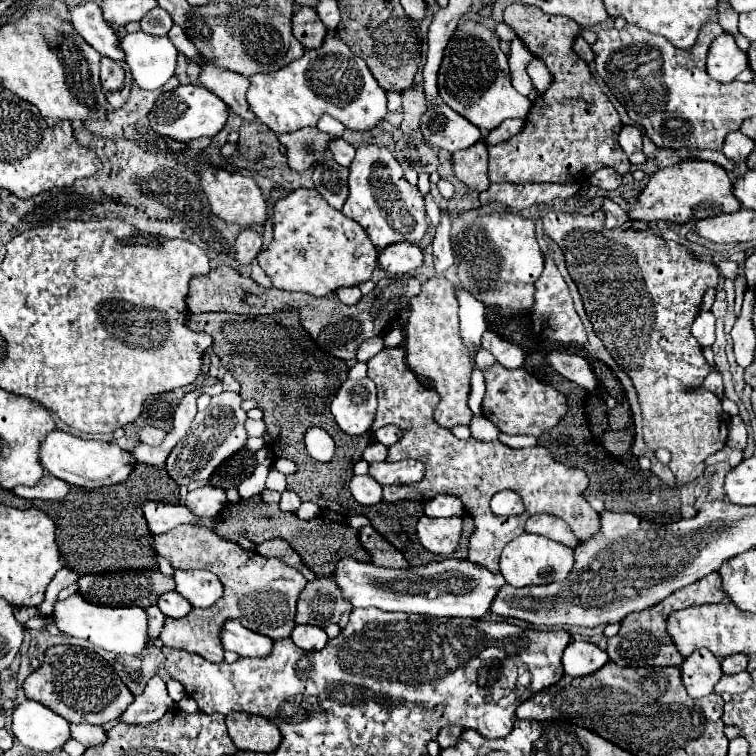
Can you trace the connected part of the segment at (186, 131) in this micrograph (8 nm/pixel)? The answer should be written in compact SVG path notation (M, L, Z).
M193 83L179 85L177 89L159 95L149 113L149 127L157 135L169 137L179 143L187 143L197 137L213 137L223 129L225 121L227 121L227 105L209 89Z

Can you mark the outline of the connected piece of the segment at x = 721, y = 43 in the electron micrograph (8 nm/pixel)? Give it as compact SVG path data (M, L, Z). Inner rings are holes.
M729 33L719 35L707 55L707 73L719 83L733 81L741 71L749 67L747 55L737 47L735 39Z

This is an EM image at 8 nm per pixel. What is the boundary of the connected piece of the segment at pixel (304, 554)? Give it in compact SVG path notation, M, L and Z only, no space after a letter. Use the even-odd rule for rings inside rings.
M259 495L239 501L239 503L227 503L221 511L223 523L215 529L221 537L237 541L237 535L247 535L257 545L267 539L285 539L305 561L305 565L317 575L317 577L333 577L333 569L341 557L353 557L357 561L371 563L369 553L359 543L359 531L349 527L347 523L337 523L331 519L315 517L311 521L297 519L295 513L283 513L277 503L265 503Z

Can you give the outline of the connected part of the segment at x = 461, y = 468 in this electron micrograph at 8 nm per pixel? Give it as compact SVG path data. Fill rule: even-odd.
M385 347L383 353L377 353L373 359L367 361L367 375L373 379L373 383L377 385L377 417L375 417L372 431L383 427L383 425L397 425L401 429L401 441L397 441L397 445L389 447L387 453L387 461L401 461L401 459L419 459L425 465L425 477L419 483L413 485L389 485L383 487L383 501L401 501L401 499L409 499L409 501L429 501L439 493L447 493L447 495L455 495L463 501L465 509L469 511L469 515L475 519L475 533L471 535L469 541L469 557L475 565L483 565L485 569L489 569L491 573L499 571L499 555L503 551L503 547L519 537L525 531L525 521L535 515L535 513L549 513L549 515L557 515L563 521L569 523L571 531L581 539L591 539L597 531L599 531L599 515L595 509L591 509L591 505L587 503L587 499L583 497L589 479L581 469L573 469L567 467L563 463L559 463L549 449L535 445L531 449L511 449L507 445L503 445L501 441L491 441L491 443L483 443L477 439L467 439L461 441L457 439L449 429L443 429L441 425L437 425L433 421L433 409L437 407L437 393L435 389L427 389L419 383L419 379L415 377L415 373L405 365L405 351L401 347ZM503 489L511 489L515 493L519 493L525 501L525 513L523 515L513 515L513 517L501 517L495 515L489 507L489 501L495 493L503 491Z

